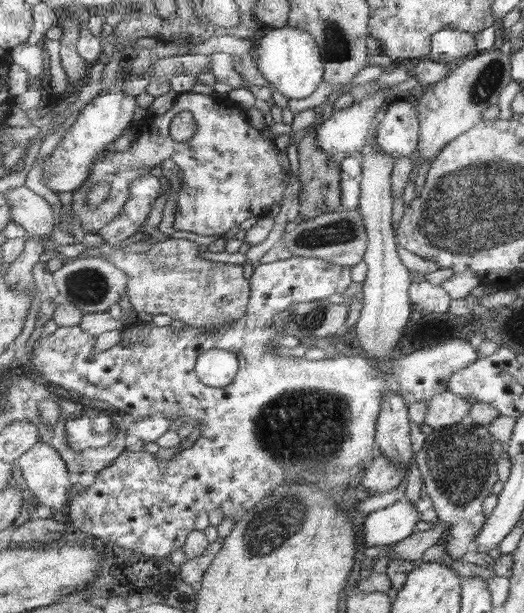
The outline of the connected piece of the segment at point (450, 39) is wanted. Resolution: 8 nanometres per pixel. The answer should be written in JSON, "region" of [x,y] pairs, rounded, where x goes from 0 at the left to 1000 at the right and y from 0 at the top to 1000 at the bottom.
{"region":[[[849,47],[826,57],[821,86],[826,100],[866,106],[914,86],[908,57],[899,51]]]}

